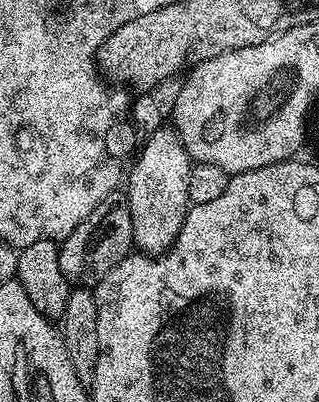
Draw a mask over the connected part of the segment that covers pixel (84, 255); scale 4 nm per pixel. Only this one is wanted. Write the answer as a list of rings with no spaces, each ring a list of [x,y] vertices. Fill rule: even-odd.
[[[117,191],[106,195],[70,235],[59,242],[60,254],[58,263],[62,267],[62,275],[76,287],[95,287],[99,285],[122,259],[133,252],[134,219],[130,219],[130,203],[123,192]]]

